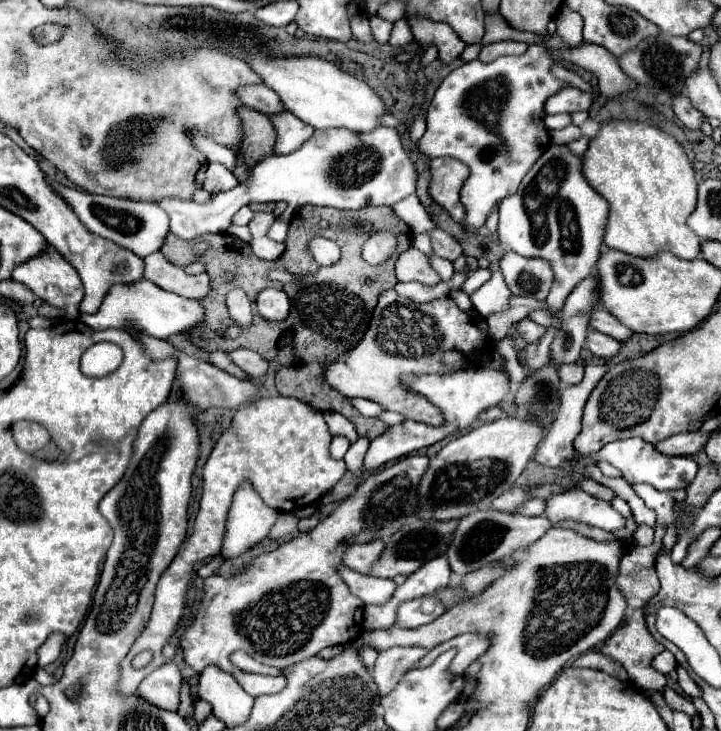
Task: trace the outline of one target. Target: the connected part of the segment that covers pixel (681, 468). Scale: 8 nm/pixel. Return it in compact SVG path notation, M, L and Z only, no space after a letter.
M634 437L634 439L622 439L622 441L612 441L606 447L602 447L598 451L598 455L594 457L594 461L608 461L612 463L616 469L622 471L622 477L634 485L634 483L648 483L654 489L666 491L666 489L686 489L696 473L698 473L698 465L692 457L666 457L660 455L658 451L654 451L654 445Z

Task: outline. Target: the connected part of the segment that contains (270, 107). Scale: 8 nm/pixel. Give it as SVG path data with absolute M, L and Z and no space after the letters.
M246 85L246 87L238 87L236 91L238 99L242 101L242 105L252 107L260 113L272 115L282 111L282 103L278 99L278 95L274 91L270 91L266 85Z

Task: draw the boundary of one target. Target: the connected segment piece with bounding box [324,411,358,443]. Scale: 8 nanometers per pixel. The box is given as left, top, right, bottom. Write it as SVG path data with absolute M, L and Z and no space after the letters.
M328 411L328 413L324 413L324 419L326 419L332 435L344 435L344 437L348 437L352 443L358 439L354 425L352 425L344 415L334 413L334 411Z

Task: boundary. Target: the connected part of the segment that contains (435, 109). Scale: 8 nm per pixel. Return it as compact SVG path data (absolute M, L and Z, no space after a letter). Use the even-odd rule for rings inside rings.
M530 45L520 57L498 57L492 63L464 63L462 67L454 69L436 89L426 113L428 127L424 137L418 141L418 149L430 159L452 157L470 167L470 177L460 191L462 205L466 207L466 219L462 219L464 229L474 231L482 227L490 209L504 197L516 193L522 177L550 145L548 131L544 127L544 101L564 87L564 83L550 73L550 67L552 59L546 55L546 51L540 45ZM472 109L482 111L482 117L478 117Z

